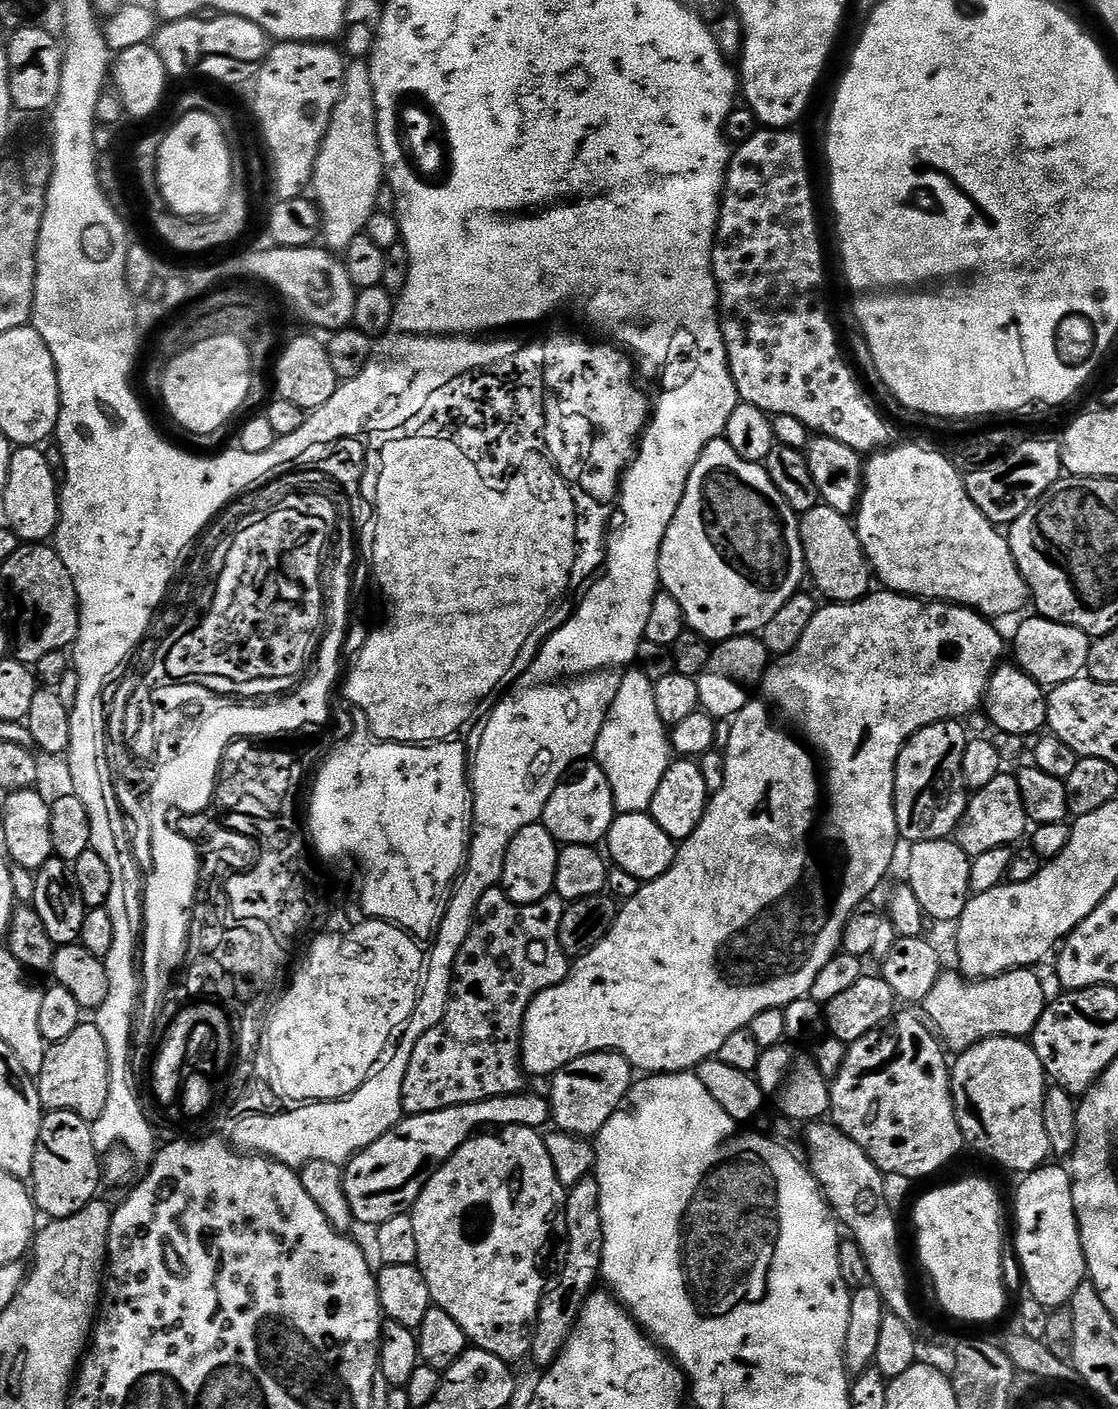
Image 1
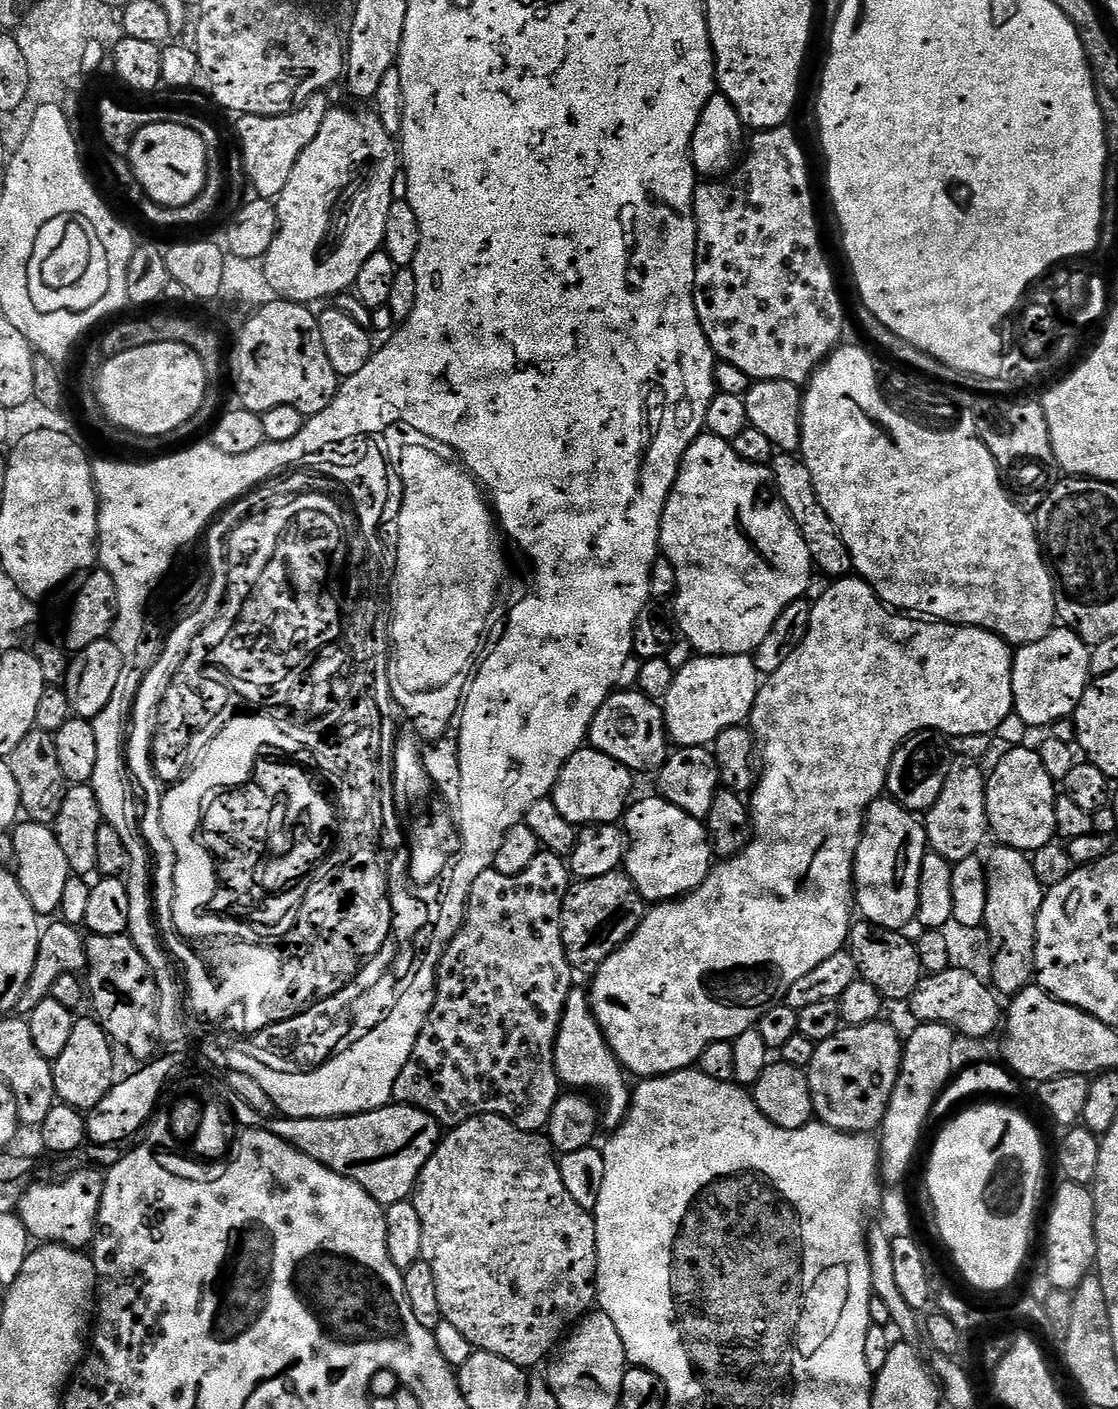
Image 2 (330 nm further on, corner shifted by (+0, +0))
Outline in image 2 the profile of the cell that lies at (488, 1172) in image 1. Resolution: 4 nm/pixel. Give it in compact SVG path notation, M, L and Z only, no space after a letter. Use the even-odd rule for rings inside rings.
M475 1116L455 1125L449 1132L452 1133L449 1136L447 1133L441 1139L434 1154L420 1171L420 1176L416 1179L415 1193L411 1197L412 1205L418 1210L418 1219L422 1221L422 1259L428 1263L430 1270L434 1270L434 1286L438 1286L440 1315L454 1326L458 1326L462 1334L466 1334L473 1349L498 1354L498 1358L506 1358L506 1362L514 1362L514 1366L525 1370L535 1369L532 1367L544 1355L547 1357L561 1343L562 1337L576 1321L597 1303L596 1217L593 1213L582 1210L582 1206L578 1206L578 1202L570 1198L570 1193L562 1182L560 1165L547 1135L518 1130L518 1126L514 1126L501 1116Z

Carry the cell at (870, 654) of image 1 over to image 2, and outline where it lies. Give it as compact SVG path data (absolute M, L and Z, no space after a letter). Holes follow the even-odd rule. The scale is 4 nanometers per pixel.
M849 574L843 578L836 578L825 587L824 593L812 604L812 613L810 614L810 626L806 630L806 638L802 638L802 642L794 650L794 654L790 654L790 658L786 658L786 662L782 662L782 666L778 666L778 670L771 673L761 683L760 693L756 695L756 701L752 707L750 717L750 731L754 737L754 748L758 753L758 760L764 763L764 769L759 769L758 779L755 781L754 787L750 792L750 811L752 814L752 840L740 851L737 856L727 857L726 862L720 862L709 872L708 877L702 882L702 886L698 886L693 892L686 896L681 896L678 900L665 900L657 903L655 906L649 907L644 913L644 920L638 926L638 930L628 941L626 941L618 951L610 954L610 958L606 958L599 968L595 969L594 976L596 981L590 987L590 999L592 1001L592 1013L596 1016L598 1026L604 1032L606 1042L610 1046L612 1053L620 1059L620 1063L633 1077L651 1078L653 1076L669 1076L672 1072L682 1072L691 1069L697 1063L702 1054L702 1050L706 1050L706 1046L710 1046L719 1040L735 1040L738 1034L742 1034L746 1030L757 1027L759 1025L762 1014L766 1014L766 1010L770 1010L775 1004L781 1003L787 997L790 986L794 986L794 982L798 982L798 978L803 978L806 974L810 974L810 970L814 970L820 963L826 962L826 958L845 951L848 942L848 931L852 929L854 923L854 885L852 883L852 863L856 857L858 850L858 842L860 836L864 832L864 814L868 807L875 800L881 799L885 795L888 787L888 767L894 758L894 754L900 748L900 743L908 740L915 732L927 732L935 730L943 732L945 736L951 738L953 736L978 735L995 733L998 726L1002 726L1007 716L1013 715L1012 707L1012 657L1013 649L1008 641L996 636L993 632L987 632L984 628L973 628L966 624L945 624L937 622L931 618L917 618L912 614L901 614L899 611L893 610L876 597L876 591L871 586L861 580L855 574Z

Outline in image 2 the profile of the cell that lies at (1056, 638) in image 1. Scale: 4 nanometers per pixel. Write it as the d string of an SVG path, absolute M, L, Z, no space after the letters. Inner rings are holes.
M1063 626L1053 627L1046 638L1019 645L1012 657L1012 707L1014 715L1022 718L1029 729L1047 729L1054 722L1073 715L1093 679L1090 670L1092 648L1078 634Z

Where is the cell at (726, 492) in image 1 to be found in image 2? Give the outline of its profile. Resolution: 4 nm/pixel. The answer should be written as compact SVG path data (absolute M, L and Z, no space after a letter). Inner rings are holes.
M701 434L696 441L689 446L680 464L680 472L672 483L672 492L668 495L668 501L664 507L664 513L660 515L660 543L659 551L663 559L667 560L676 579L676 594L674 597L674 619L682 633L683 639L691 642L697 653L705 656L746 656L755 653L758 646L762 646L762 638L770 634L770 626L778 622L778 614L786 610L794 601L801 599L808 591L808 585L813 583L814 569L810 550L806 550L806 542L802 542L802 534L798 534L798 526L790 518L782 498L776 492L772 482L772 473L765 465L751 464L738 454L734 454L729 441L711 434Z

